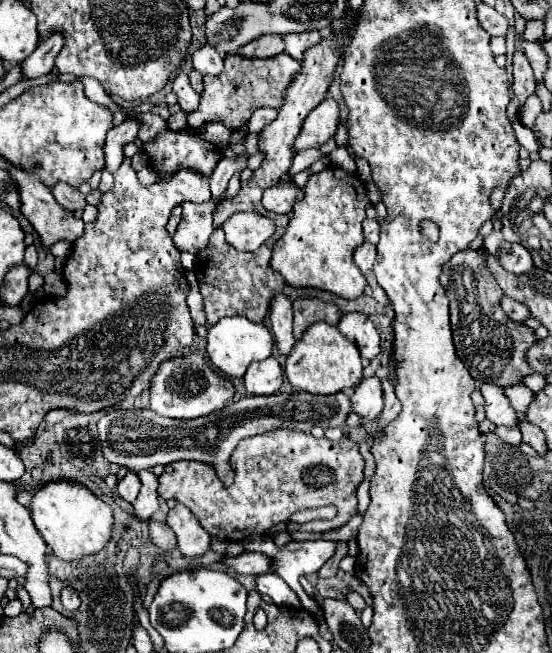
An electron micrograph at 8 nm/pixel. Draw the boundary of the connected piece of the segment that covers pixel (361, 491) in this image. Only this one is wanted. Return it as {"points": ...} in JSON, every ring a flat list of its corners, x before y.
{"points":[[364,480,364,482,358,486,358,514,364,514,364,510,368,508,368,500,370,500,370,496,368,496,368,486,370,486,368,480]]}

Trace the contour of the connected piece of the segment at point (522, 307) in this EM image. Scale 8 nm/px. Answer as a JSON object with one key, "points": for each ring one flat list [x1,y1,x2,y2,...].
{"points":[[502,298,502,310,512,318,512,320,518,320,518,322,524,322,530,318,530,310,526,304,522,302,516,302,512,298]]}

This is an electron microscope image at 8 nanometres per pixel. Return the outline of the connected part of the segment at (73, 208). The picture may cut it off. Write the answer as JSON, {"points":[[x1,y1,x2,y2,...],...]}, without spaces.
{"points":[[56,184,56,186,52,188,52,194,54,194,56,202,58,202,62,208,70,210,70,212,78,212,78,210,82,210,82,208,86,206,84,196,82,196,76,188,70,188,68,184]]}

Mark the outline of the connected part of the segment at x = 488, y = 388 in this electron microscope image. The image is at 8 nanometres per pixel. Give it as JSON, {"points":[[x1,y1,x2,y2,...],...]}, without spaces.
{"points":[[482,384,480,390,484,396,484,410,488,420,492,420,496,426,508,426,508,428,518,426,518,416,510,406,502,388,494,384]]}

